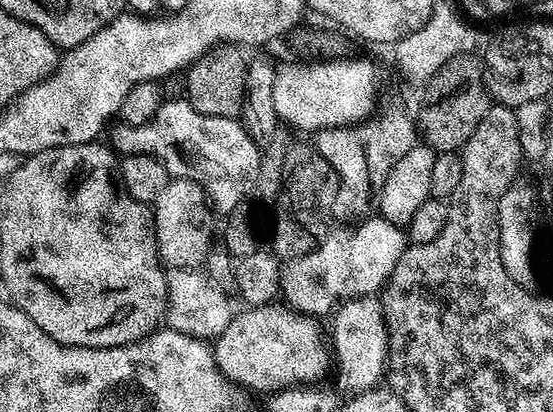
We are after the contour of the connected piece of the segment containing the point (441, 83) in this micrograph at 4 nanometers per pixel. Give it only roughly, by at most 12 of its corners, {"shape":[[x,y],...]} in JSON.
{"shape":[[474,53],[422,87],[422,141],[462,151],[493,99]]}

